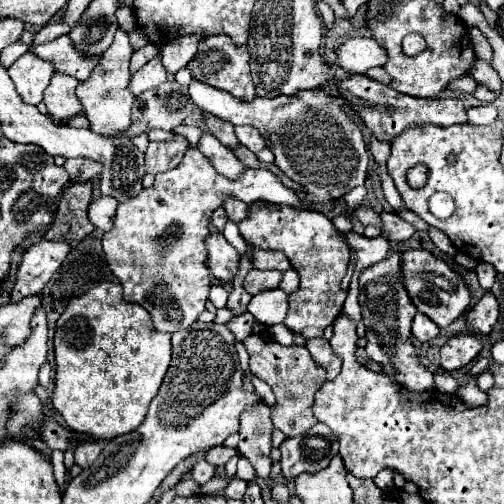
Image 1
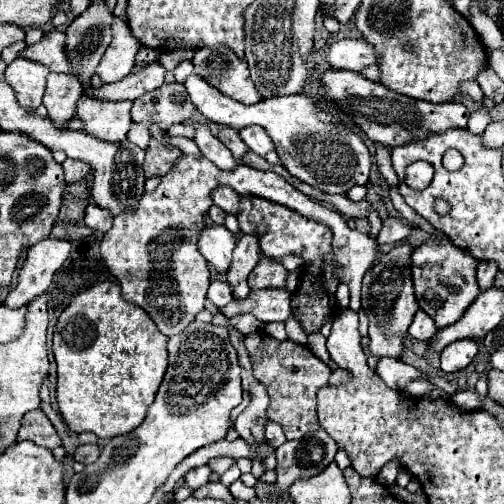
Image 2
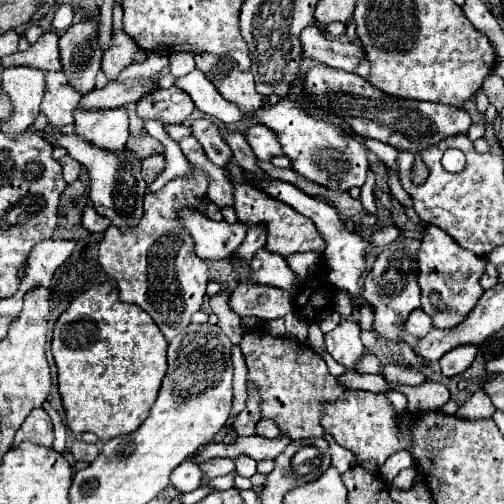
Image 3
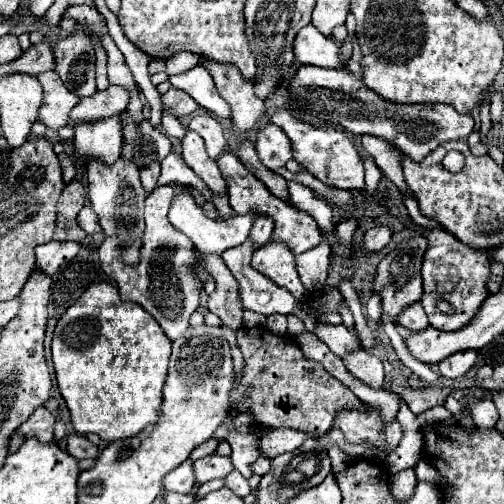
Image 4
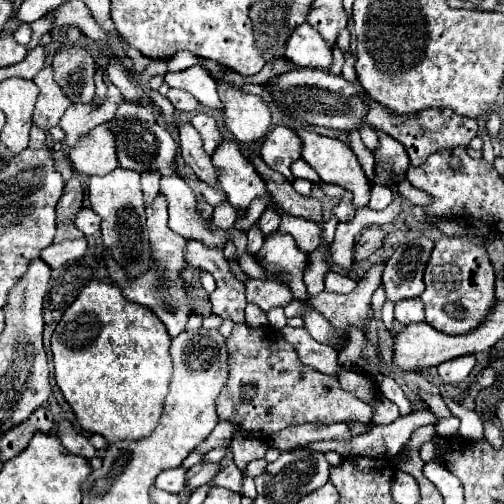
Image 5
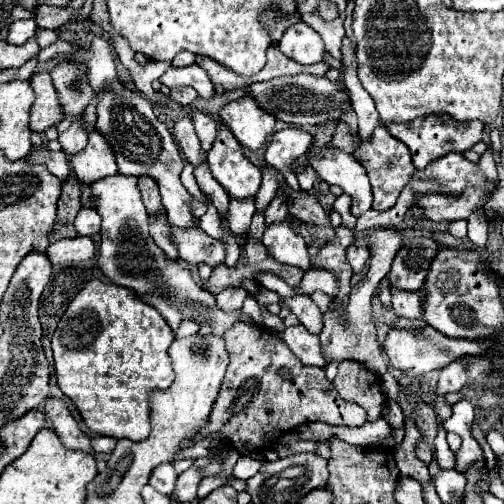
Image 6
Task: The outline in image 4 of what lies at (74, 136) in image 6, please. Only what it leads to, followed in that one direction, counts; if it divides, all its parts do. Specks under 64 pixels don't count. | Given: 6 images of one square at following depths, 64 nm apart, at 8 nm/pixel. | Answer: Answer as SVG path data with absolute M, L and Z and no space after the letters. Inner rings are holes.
M108 86L104 92L96 92L90 98L82 98L68 116L68 126L76 128L82 122L106 120L120 114L128 106L128 92L120 86Z

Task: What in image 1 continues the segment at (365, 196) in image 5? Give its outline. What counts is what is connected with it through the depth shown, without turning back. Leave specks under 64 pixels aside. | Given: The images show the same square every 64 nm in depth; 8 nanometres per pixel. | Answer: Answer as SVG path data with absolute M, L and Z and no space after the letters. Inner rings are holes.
M192 80L188 92L192 102L204 114L212 114L220 120L232 122L234 126L250 124L258 128L260 134L266 136L278 168L308 190L310 202L338 200L354 186L362 186L366 182L370 156L362 132L334 96L312 88L294 96L256 98L252 102L242 102L224 90L202 84L200 80Z

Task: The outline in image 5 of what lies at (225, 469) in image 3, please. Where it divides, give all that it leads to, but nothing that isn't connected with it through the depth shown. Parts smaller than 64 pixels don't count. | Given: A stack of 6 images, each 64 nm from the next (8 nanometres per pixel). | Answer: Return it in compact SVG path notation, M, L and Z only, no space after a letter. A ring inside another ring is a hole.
M200 462L200 464L192 466L192 468L186 472L186 492L190 494L190 492L194 492L196 488L204 486L206 482L210 482L210 480L216 476L218 470L220 470L220 464L204 464L204 462Z

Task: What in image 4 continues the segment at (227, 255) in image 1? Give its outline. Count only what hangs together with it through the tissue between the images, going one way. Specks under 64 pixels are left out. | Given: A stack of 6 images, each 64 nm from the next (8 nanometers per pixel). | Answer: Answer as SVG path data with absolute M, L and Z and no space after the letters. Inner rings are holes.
M176 184L174 190L176 190L176 194L174 194L172 204L170 204L168 220L170 220L170 224L172 224L176 230L180 230L182 234L186 234L186 236L194 242L196 250L200 250L202 254L222 254L224 248L240 246L240 244L248 238L250 228L252 228L252 224L254 224L254 220L256 220L256 216L258 216L256 212L246 212L246 214L242 214L242 216L232 216L232 218L228 218L226 222L216 222L216 220L206 218L206 216L202 214L200 206L194 202L192 192L188 192L188 190L186 190L184 186L180 186L180 184Z

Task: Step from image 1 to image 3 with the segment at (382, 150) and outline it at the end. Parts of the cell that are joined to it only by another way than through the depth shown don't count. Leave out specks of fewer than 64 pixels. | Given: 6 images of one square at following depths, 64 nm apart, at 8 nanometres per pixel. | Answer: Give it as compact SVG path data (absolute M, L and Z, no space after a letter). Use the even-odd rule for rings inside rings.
M387 169L388 173L388 185L391 190L391 194L397 199L402 205L407 207L413 207L412 198L403 189L400 179L395 172Z

